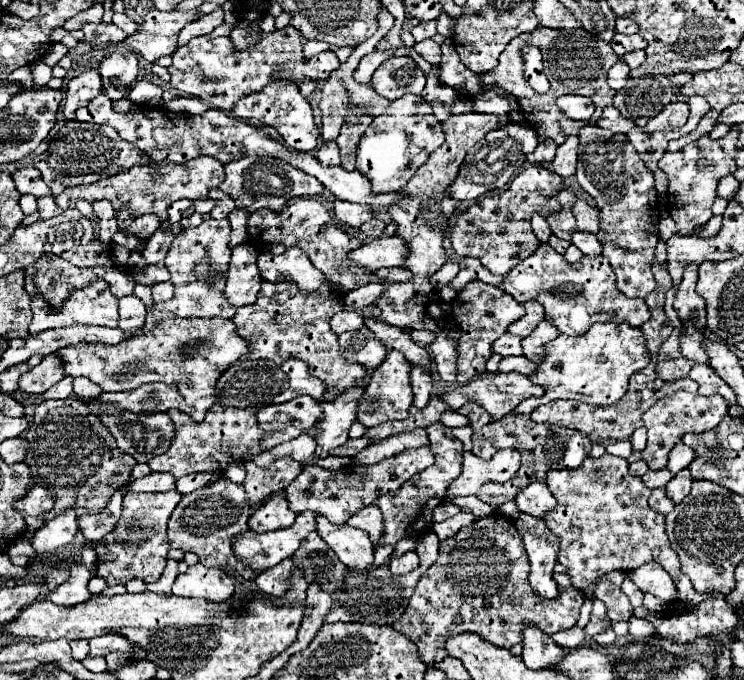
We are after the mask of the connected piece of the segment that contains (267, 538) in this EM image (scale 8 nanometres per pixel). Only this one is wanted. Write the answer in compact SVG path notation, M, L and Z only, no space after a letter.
M297 514L297 520L287 530L273 530L267 534L245 532L233 540L235 556L249 564L257 574L291 558L299 548L301 540L315 530L315 514Z

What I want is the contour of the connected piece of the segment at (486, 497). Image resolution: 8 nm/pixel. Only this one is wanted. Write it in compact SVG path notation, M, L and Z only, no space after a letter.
M509 414L501 420L491 420L487 426L483 426L479 432L473 434L473 450L471 452L475 456L489 460L501 448L517 448L521 452L523 460L521 460L521 468L517 470L517 474L509 482L505 482L505 484L485 484L485 486L479 488L477 498L491 504L491 506L499 506L507 500L513 500L515 492L521 490L523 486L527 486L533 480L543 482L549 470L579 468L591 452L591 440L587 440L587 436L581 434L579 430L567 430L567 428L553 426L553 424L537 424L529 416Z

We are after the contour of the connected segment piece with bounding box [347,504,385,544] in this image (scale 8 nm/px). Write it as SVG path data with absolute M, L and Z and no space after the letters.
M369 504L367 510L359 510L357 514L353 514L347 520L347 524L365 530L371 536L373 544L377 544L381 540L383 532L385 532L385 528L383 528L383 516L381 516L381 510L379 510L377 504Z

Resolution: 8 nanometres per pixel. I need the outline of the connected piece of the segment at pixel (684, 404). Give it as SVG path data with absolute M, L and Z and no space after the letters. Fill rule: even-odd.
M675 392L667 398L661 398L643 414L645 428L649 432L649 440L645 450L641 452L641 460L647 462L649 468L663 468L663 434L673 434L673 444L677 444L687 432L707 432L715 428L721 418L727 414L727 404L721 396L701 396L701 394L691 394L691 392ZM663 422L669 422L673 426L667 426L669 430L663 430Z

